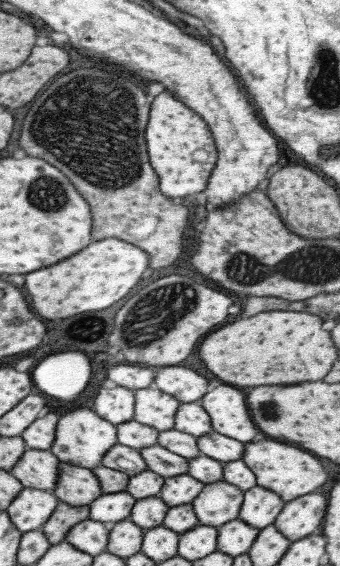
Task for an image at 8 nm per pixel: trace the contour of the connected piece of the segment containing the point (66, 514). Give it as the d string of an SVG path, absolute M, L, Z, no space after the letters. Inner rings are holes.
M63 501L58 502L51 517L42 525L41 530L47 536L50 545L64 541L67 532L76 523L85 521L90 514L87 505L75 507Z

